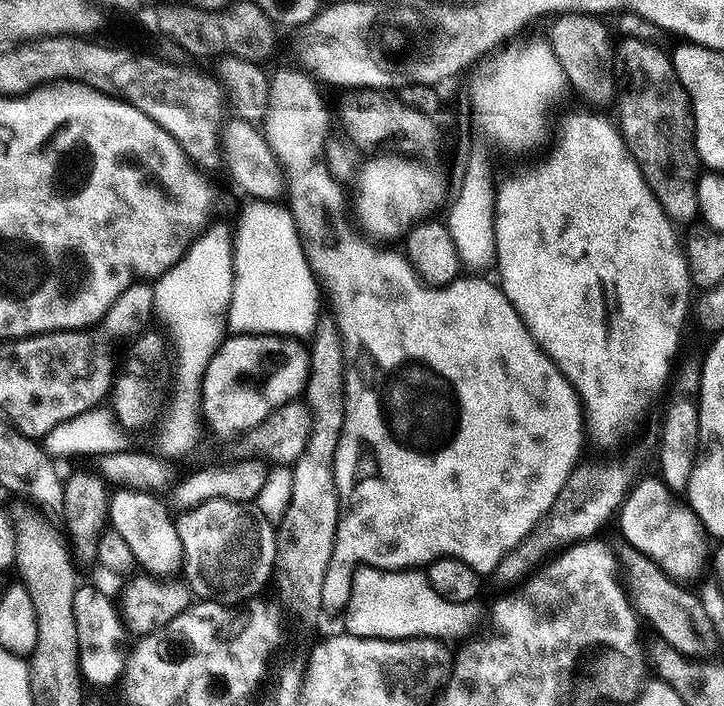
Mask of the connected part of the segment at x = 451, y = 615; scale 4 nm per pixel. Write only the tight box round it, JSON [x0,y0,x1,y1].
[343,566,472,640]

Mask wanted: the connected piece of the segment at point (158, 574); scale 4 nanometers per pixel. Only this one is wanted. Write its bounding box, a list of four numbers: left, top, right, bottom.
[108,487,185,578]

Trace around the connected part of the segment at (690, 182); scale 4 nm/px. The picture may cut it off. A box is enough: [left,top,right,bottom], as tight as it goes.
[614,36,700,225]

